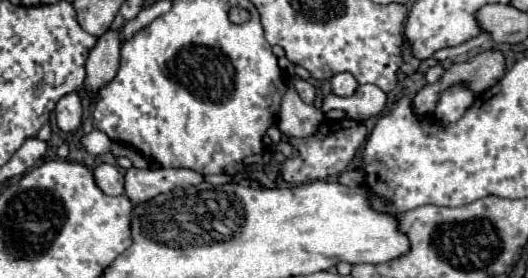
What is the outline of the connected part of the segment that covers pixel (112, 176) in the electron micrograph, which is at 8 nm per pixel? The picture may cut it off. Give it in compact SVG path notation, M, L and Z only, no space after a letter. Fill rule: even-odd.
M100 164L94 168L94 182L96 186L108 194L108 196L118 196L124 194L124 176L120 174L118 168L110 166L110 164Z

